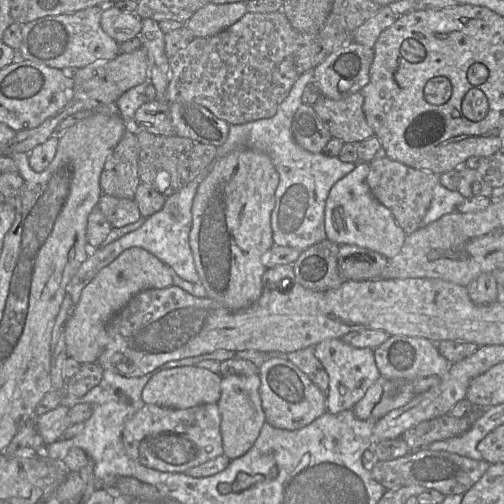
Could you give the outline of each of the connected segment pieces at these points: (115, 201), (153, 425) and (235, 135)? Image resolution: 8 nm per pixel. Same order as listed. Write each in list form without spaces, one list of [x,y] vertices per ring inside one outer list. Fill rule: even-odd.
[[[103,194],[96,208],[101,210],[113,228],[121,228],[141,218],[138,204],[134,199]]]
[[[145,404],[125,421],[122,440],[126,454],[131,459],[161,472],[184,473],[224,453],[217,404],[202,404],[186,409]]]
[[[313,70],[300,74],[273,117],[246,124],[230,125],[226,142],[217,148],[217,159],[244,148],[264,152],[271,158],[279,173],[275,206],[271,213],[273,242],[274,245],[300,251],[326,240],[325,203],[329,192],[338,180],[356,166],[355,163],[341,161],[338,157],[327,156],[323,152],[311,153],[294,140],[291,131],[292,119],[303,103],[304,88],[313,80]]]

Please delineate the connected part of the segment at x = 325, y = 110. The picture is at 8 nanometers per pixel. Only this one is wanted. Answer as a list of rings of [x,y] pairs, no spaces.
[[[354,92],[340,100],[321,95],[312,106],[332,137],[344,143],[362,142],[374,136],[373,129],[366,121],[363,102],[361,92]]]

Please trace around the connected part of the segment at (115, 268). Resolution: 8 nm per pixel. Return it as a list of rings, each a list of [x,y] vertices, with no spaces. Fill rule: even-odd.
[[[140,247],[122,252],[85,286],[78,304],[64,327],[67,356],[81,365],[97,362],[105,345],[106,325],[136,294],[145,289],[165,289],[173,285],[168,265]]]

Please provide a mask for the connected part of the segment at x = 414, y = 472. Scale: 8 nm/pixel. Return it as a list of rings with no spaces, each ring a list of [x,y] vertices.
[[[418,449],[397,459],[378,461],[370,472],[373,479],[386,490],[403,486],[421,486],[448,496],[464,495],[480,480],[489,466],[485,460],[473,460],[446,451]]]

